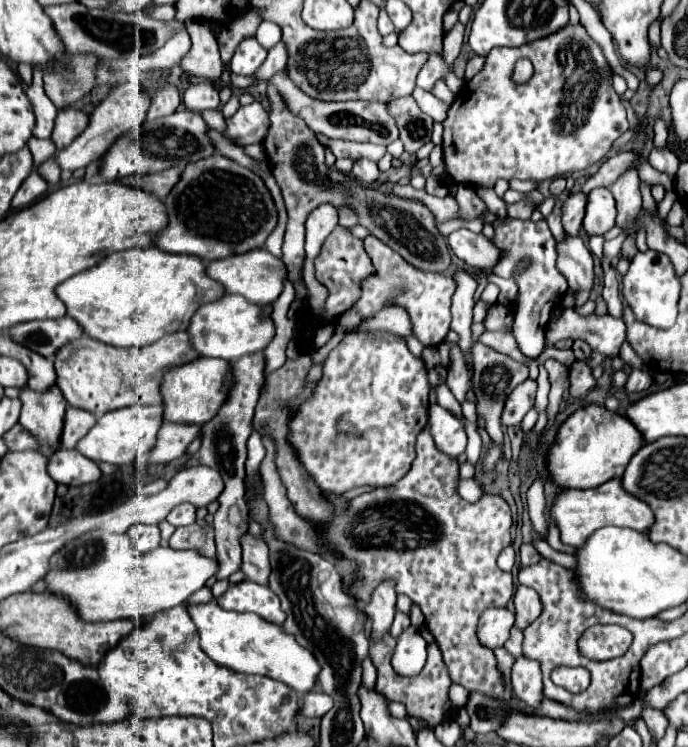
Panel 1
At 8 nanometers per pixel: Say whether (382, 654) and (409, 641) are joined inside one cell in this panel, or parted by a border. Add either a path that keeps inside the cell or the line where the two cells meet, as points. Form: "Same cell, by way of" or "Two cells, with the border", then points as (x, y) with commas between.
Two cells, with the border (397, 639), (391, 663), (394, 670), (399, 675), (405, 677), (417, 676), (424, 669), (427, 662), (427, 649), (429, 645)

